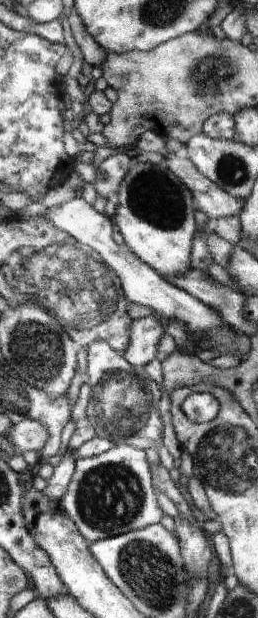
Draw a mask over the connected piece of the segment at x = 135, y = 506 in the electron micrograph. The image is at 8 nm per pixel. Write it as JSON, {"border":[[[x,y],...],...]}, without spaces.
{"border":[[[114,445],[98,456],[77,458],[75,464],[63,503],[89,544],[158,524],[164,516],[152,484],[146,451],[132,445]]]}

